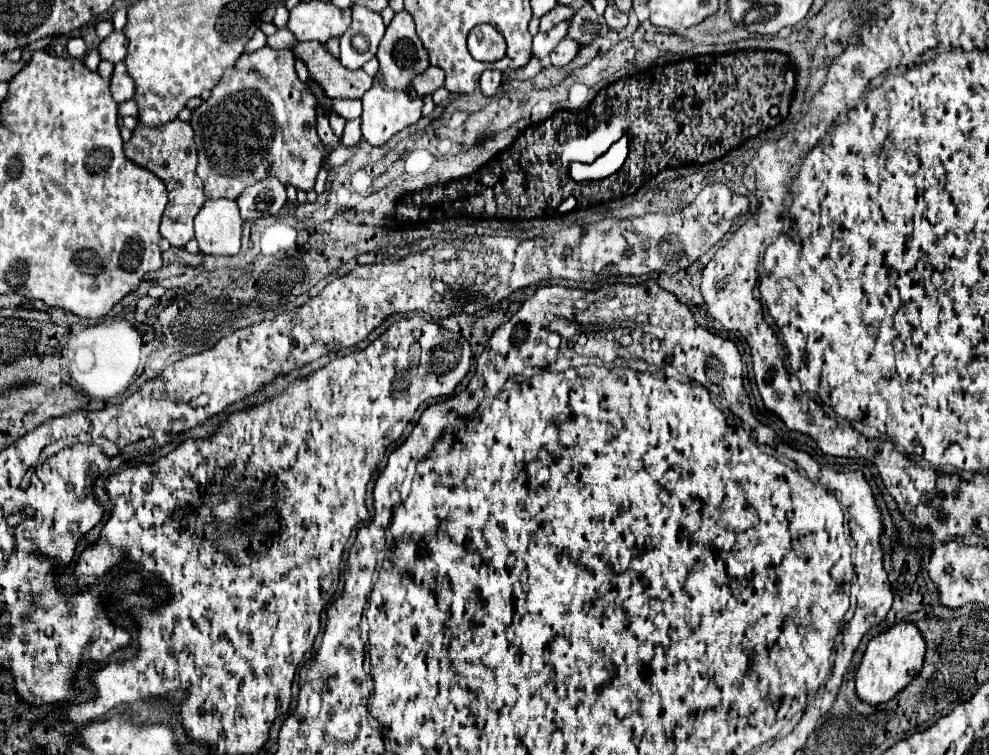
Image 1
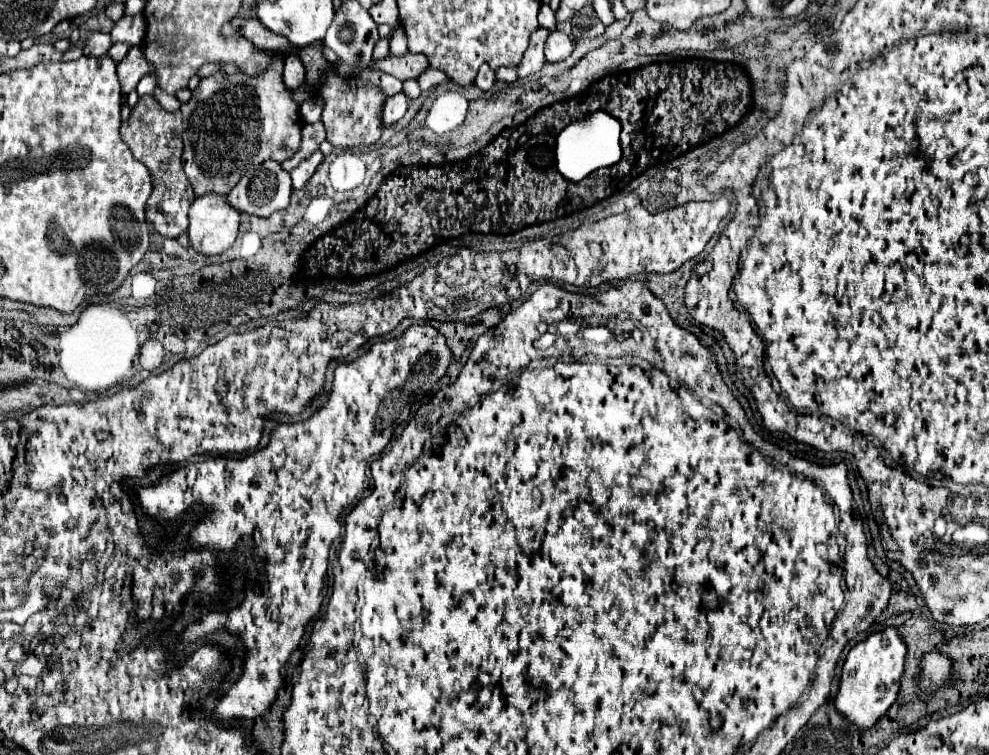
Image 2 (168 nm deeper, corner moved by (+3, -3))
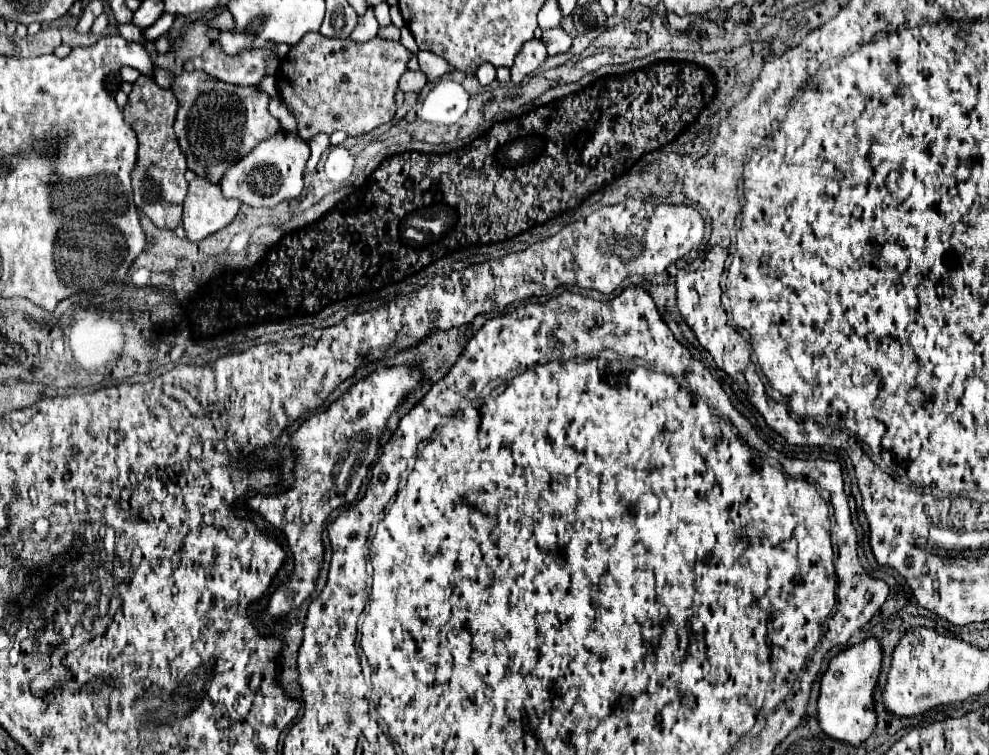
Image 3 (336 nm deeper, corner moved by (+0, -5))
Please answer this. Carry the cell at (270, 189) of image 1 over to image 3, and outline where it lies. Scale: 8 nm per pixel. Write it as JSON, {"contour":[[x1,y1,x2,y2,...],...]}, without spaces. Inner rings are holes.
{"contour":[[281,131,279,137,263,141,255,151,243,157,243,161,227,169,219,185,223,185,221,189,225,197,235,197,249,207,277,207,283,201,299,197,303,189,303,169,307,159,309,147,305,141,301,137,293,137,287,131]]}

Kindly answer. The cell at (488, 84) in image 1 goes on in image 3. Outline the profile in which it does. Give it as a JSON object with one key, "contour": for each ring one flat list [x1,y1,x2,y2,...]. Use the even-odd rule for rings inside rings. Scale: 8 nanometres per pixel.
{"contour":[[483,63,477,69,477,79,481,85,491,85,495,81,495,67,491,63]]}

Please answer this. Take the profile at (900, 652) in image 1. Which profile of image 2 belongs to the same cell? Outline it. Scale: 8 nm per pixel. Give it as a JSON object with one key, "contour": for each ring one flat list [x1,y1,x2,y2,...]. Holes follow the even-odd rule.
{"contour":[[894,627,872,633,868,639,856,643,842,665,838,693,834,695,836,711,846,717,856,731,868,731,880,717,886,715,890,705,896,701,898,685,906,661,906,645]]}

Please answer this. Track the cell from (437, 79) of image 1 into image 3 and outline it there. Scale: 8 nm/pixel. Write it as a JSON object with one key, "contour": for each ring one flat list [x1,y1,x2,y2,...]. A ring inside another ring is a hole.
{"contour":[[309,33,307,41,291,47,283,59,281,73,277,73,277,87,285,105,295,113,303,139,335,131,361,137,393,121,397,111,397,81,407,71,409,57,411,53,401,43,379,37,357,45,349,37,327,39,321,33]]}

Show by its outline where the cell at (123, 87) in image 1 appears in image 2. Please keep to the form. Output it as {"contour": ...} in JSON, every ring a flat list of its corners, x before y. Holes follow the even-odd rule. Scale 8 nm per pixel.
{"contour":[[134,45,128,55,118,63,118,79,124,93,136,89,138,81,148,73,148,63,144,63,144,53,140,51,142,45]]}

